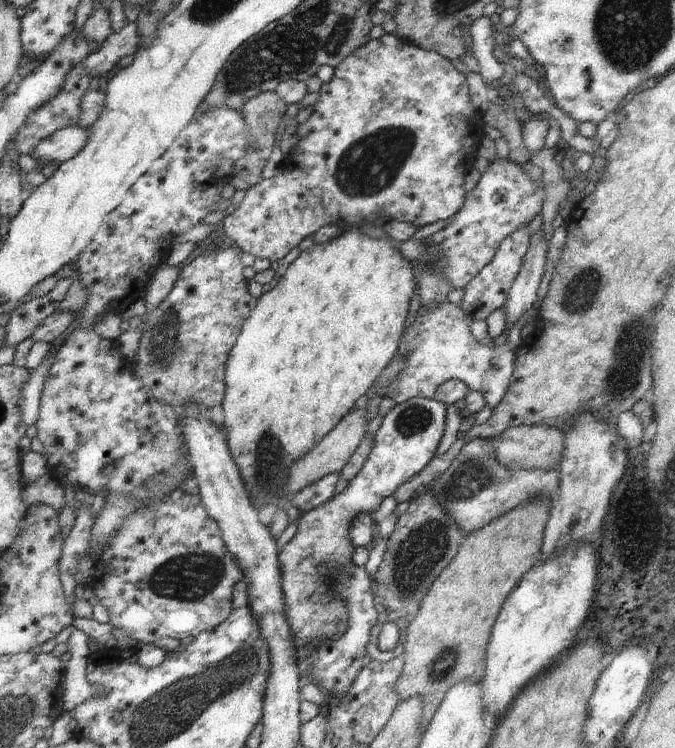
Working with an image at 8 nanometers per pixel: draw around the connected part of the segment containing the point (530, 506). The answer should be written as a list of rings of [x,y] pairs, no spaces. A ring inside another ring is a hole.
[[[552,497],[548,500],[546,500],[546,498],[538,498],[538,500],[534,500],[534,502],[520,504],[518,508],[510,510],[510,512],[506,512],[504,516],[494,518],[494,520],[492,520],[488,526],[482,528],[482,530],[474,530],[474,532],[470,532],[470,534],[465,535],[464,542],[462,542],[462,548],[458,550],[458,556],[456,556],[456,560],[454,560],[456,564],[450,564],[450,566],[447,566],[446,570],[443,570],[442,574],[440,574],[440,576],[438,576],[438,578],[432,582],[432,586],[430,586],[428,594],[422,598],[416,618],[414,618],[412,622],[408,623],[404,652],[401,656],[404,661],[404,668],[402,670],[402,674],[400,674],[398,680],[396,681],[394,692],[398,694],[398,698],[400,698],[399,702],[404,702],[404,700],[408,700],[408,698],[412,698],[412,696],[420,695],[422,697],[423,712],[422,718],[420,718],[420,730],[422,730],[422,732],[426,732],[428,723],[432,720],[434,713],[439,709],[440,703],[442,700],[444,700],[444,697],[446,694],[448,694],[448,690],[450,690],[450,688],[456,686],[456,684],[460,684],[460,682],[464,682],[464,680],[470,680],[470,682],[480,682],[483,678],[484,668],[486,668],[485,660],[487,644],[498,613],[500,612],[504,602],[506,602],[508,595],[519,585],[522,576],[524,576],[524,574],[526,574],[530,568],[534,568],[534,565],[539,561],[541,544],[543,542],[543,532],[549,519],[551,501]]]

